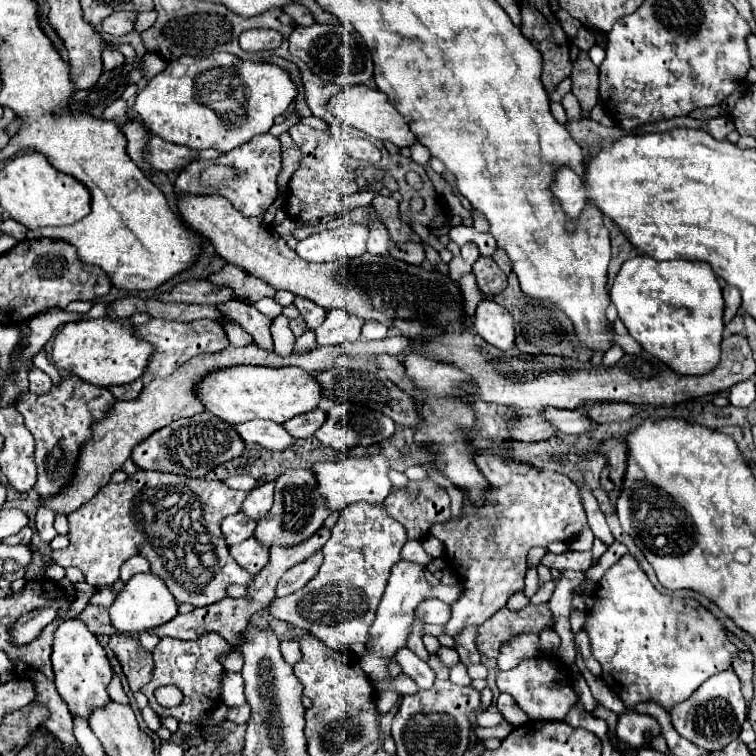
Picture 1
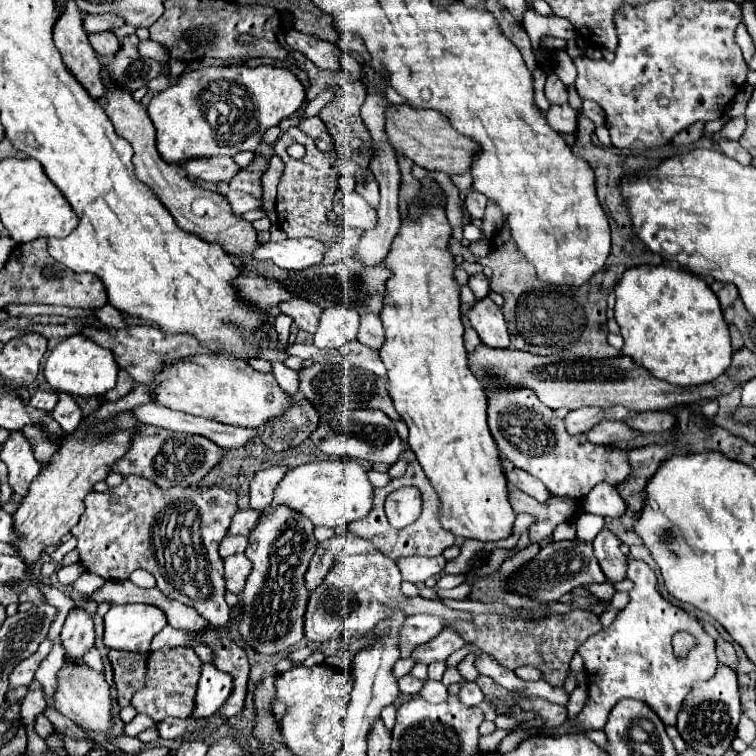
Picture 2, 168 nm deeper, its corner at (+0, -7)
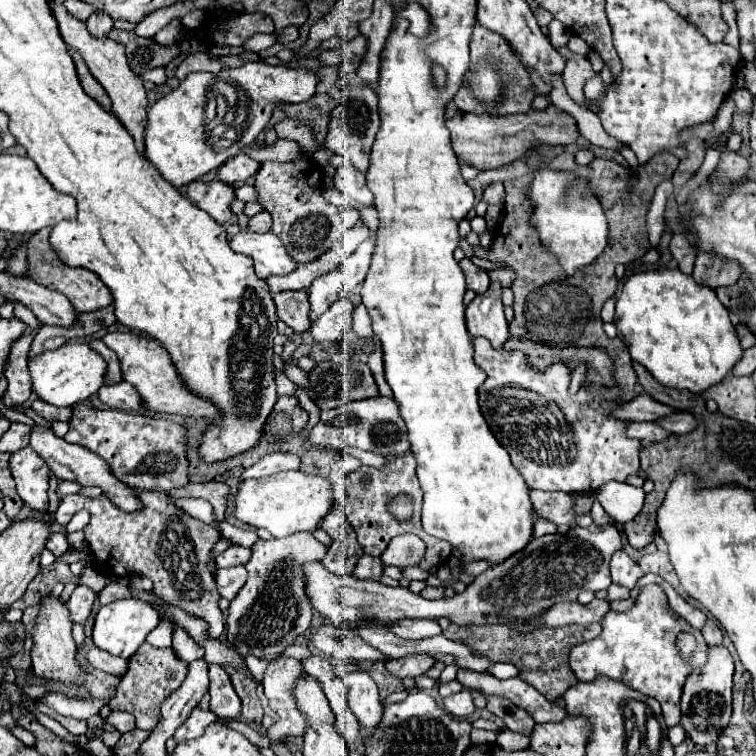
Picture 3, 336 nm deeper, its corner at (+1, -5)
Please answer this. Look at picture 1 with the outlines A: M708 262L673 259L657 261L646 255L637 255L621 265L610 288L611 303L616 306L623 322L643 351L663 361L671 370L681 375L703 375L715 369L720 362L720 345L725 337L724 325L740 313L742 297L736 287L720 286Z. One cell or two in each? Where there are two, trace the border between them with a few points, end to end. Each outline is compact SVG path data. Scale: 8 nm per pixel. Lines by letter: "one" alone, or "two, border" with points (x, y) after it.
A: two, border (722, 288), (723, 306), (724, 324)

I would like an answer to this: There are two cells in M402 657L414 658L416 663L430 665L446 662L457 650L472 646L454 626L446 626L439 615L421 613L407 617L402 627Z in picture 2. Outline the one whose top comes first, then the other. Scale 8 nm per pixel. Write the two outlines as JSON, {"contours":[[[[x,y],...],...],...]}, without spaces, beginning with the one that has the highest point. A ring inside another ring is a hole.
{"contours":[[[[421,613],[407,617],[402,627],[402,657],[412,656],[412,650],[438,637],[443,631],[445,621],[433,613]]],[[[444,626],[438,637],[431,639],[424,645],[418,645],[412,650],[412,658],[416,663],[430,665],[433,662],[446,662],[446,659],[457,650],[464,650],[472,646],[456,630],[454,626]]]]}

